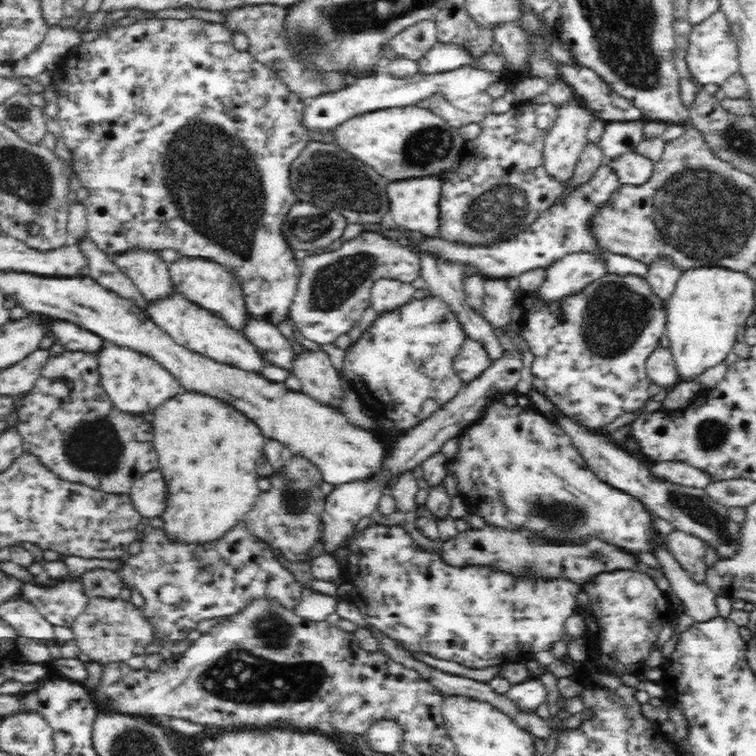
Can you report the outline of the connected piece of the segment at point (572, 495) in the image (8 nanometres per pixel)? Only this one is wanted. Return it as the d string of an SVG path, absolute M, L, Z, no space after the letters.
M494 400L490 406L485 409L482 418L471 427L468 427L459 437L459 452L453 460L449 461L446 465L447 471L452 471L459 480L459 495L463 495L465 500L471 502L482 501L480 506L480 516L486 518L486 523L490 522L492 525L508 528L520 528L528 527L541 530L545 536L553 536L553 538L566 538L569 536L571 540L578 540L582 536L586 535L599 535L606 542L611 542L616 546L620 546L627 552L635 555L640 552L654 553L660 549L667 550L667 541L665 536L660 534L656 528L654 528L654 518L651 513L645 508L645 506L638 501L634 496L630 494L618 491L618 488L613 488L604 482L601 482L588 467L586 460L580 455L580 450L572 444L573 440L556 424L552 424L548 418L549 416L538 416L536 410L533 407L520 408L517 404L508 408L504 406L501 400Z

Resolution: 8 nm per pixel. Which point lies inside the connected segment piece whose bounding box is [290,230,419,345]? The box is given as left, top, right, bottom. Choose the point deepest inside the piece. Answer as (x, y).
(334, 288)

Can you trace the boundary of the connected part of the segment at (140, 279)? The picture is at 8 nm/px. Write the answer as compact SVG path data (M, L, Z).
M130 247L115 253L111 259L136 285L144 299L160 298L172 290L169 266L156 251Z

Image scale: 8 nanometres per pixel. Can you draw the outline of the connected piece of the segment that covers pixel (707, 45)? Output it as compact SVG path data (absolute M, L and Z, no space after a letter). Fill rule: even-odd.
M721 10L712 14L710 18L694 25L688 38L686 48L686 70L690 71L690 78L701 86L705 84L721 85L730 74L739 71L738 46L729 20Z

